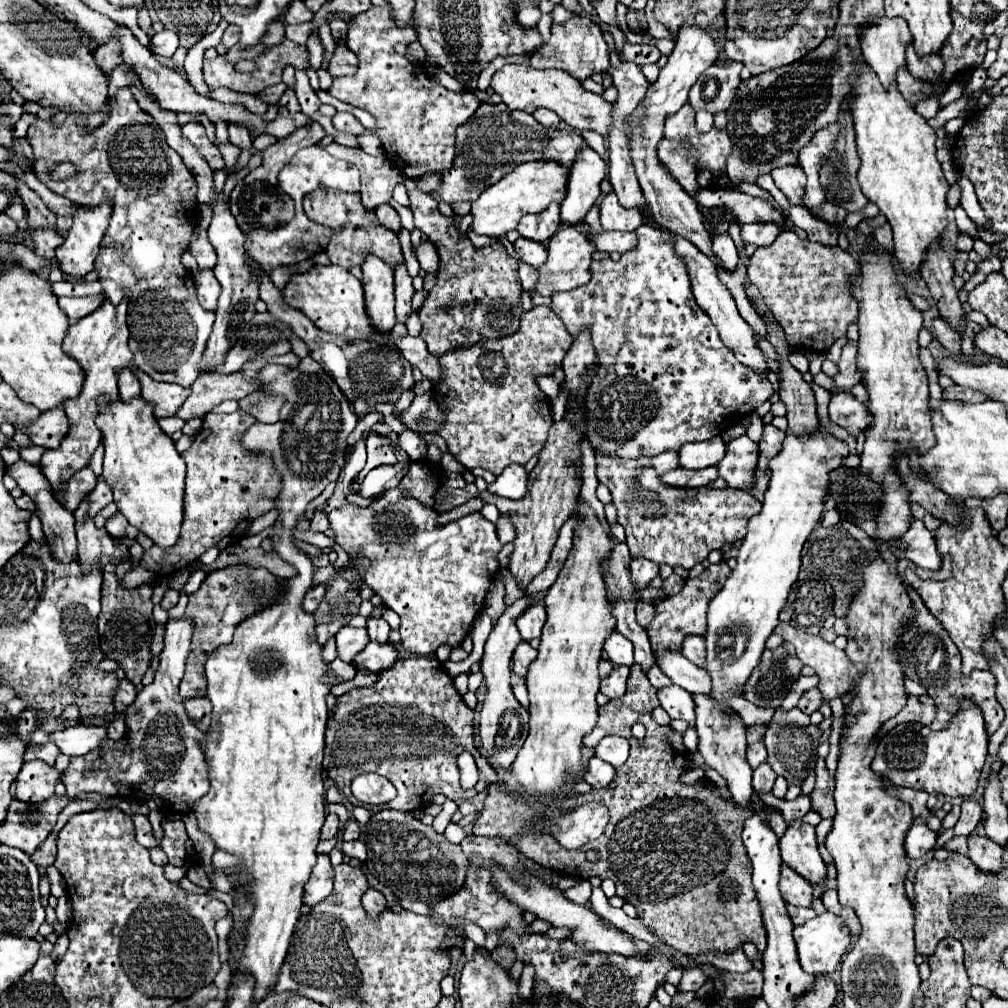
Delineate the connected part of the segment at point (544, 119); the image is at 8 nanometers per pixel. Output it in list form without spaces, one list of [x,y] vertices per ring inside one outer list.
[[[537,110],[535,114],[533,114],[545,128],[553,128],[553,130],[557,130],[557,126],[559,126],[559,122],[561,122],[561,118],[555,114],[555,112],[549,112],[549,110]]]

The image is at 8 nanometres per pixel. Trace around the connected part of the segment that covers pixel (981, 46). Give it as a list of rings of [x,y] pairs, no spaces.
[[[951,12],[951,18],[953,32],[941,48],[941,58],[945,62],[943,80],[947,84],[957,72],[981,66],[987,52],[987,40],[983,38],[985,24],[981,24],[979,20],[965,20],[959,12]]]

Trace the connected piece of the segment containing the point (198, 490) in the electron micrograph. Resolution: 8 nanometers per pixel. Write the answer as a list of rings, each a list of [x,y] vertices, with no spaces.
[[[243,410],[233,414],[209,412],[203,418],[201,432],[195,436],[191,448],[181,454],[187,464],[181,536],[173,548],[151,546],[145,550],[139,566],[155,576],[159,576],[159,572],[189,568],[205,550],[213,546],[223,550],[237,544],[241,540],[239,536],[243,536],[255,518],[273,510],[273,498],[281,492],[281,472],[275,468],[269,454],[247,452],[241,446],[241,438],[251,424],[255,424],[253,416]]]

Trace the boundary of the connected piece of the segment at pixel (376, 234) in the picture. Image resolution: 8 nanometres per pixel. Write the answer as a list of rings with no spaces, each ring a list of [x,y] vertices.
[[[317,189],[311,194],[305,196],[305,214],[309,216],[309,220],[323,224],[327,228],[333,230],[333,236],[329,240],[327,246],[327,256],[331,260],[331,264],[339,264],[343,268],[353,268],[353,266],[361,266],[363,260],[369,254],[375,254],[377,258],[381,258],[383,262],[387,262],[391,268],[399,266],[405,262],[403,252],[401,252],[401,244],[397,240],[397,234],[387,230],[385,226],[381,226],[375,218],[373,210],[367,210],[361,202],[361,196],[349,194],[338,189]]]

